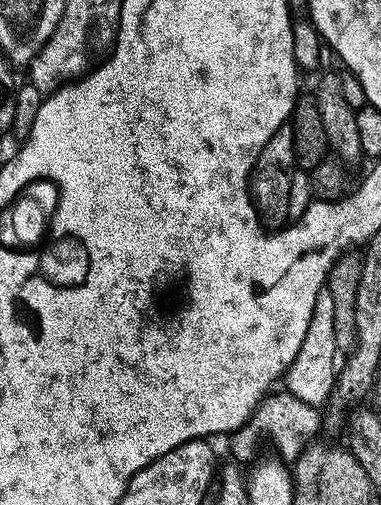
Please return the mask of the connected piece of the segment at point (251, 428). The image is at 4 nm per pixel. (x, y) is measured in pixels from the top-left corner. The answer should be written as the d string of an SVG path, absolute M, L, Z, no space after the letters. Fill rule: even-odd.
M275 392L268 395L251 420L232 433L231 452L234 456L232 459L241 464L253 461L255 447L261 442L269 440L288 464L296 463L302 454L303 447L311 438L309 436L320 432L323 426L321 414L320 409L301 402L299 398L295 398L289 393Z

